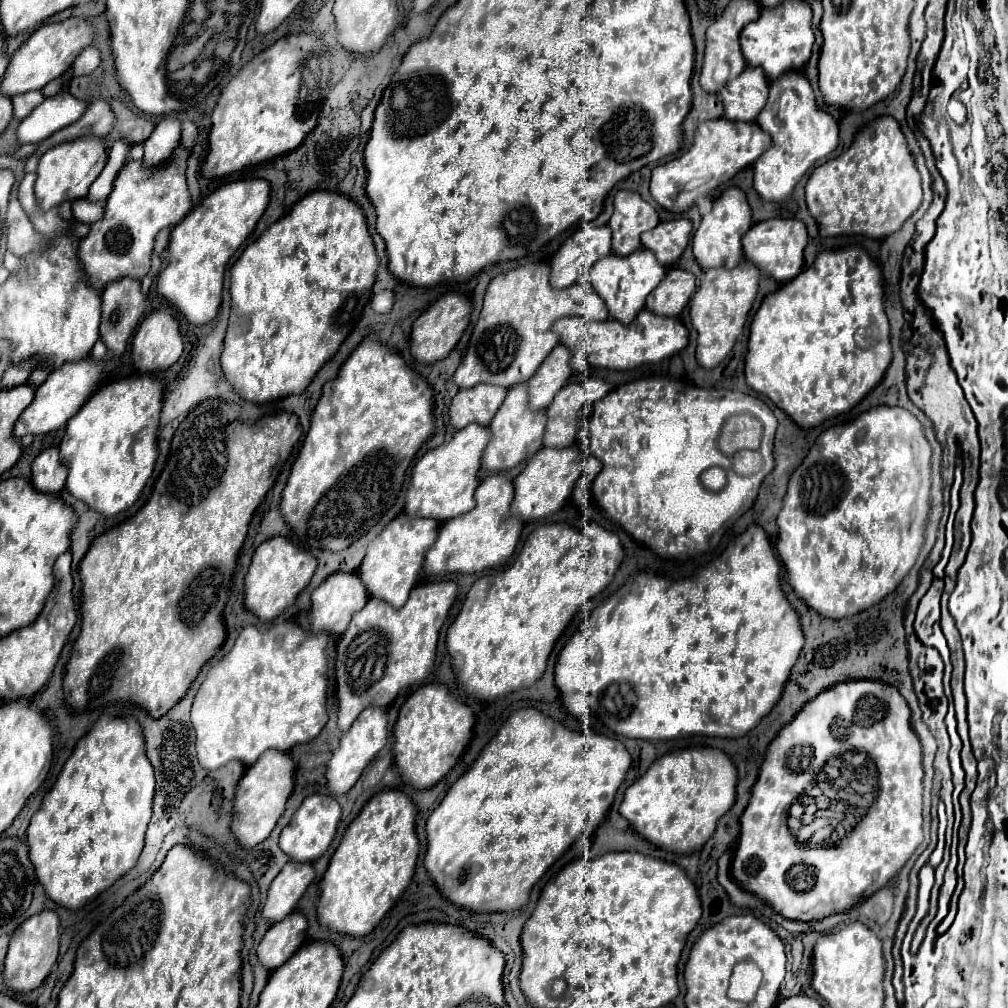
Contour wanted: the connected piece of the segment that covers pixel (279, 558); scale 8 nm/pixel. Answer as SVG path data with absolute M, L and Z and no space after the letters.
M276 536L262 542L252 556L252 562L244 580L244 586L246 586L244 606L264 622L274 620L308 586L312 574L316 572L316 566L318 566L318 560L310 552L292 544L288 538Z

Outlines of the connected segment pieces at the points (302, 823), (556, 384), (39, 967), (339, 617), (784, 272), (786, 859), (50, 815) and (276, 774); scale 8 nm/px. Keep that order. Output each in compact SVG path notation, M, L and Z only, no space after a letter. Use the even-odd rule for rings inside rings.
M312 794L308 798L304 798L304 802L294 812L290 824L284 826L284 830L280 834L280 850L296 862L314 862L332 844L332 840L336 836L338 822L340 822L340 816L342 816L340 804L332 796Z
M558 344L548 354L548 358L540 364L536 374L528 380L530 410L544 410L546 406L550 406L554 394L566 384L566 380L572 374L570 358L572 358L570 350L566 350L566 346L562 346L562 344Z
M46 910L22 922L10 938L8 954L4 960L4 984L14 992L30 992L38 988L50 974L52 966L56 964L58 940L60 940L60 920L56 912Z
M336 572L312 592L312 630L342 634L350 618L368 602L368 590L358 574Z
M772 218L758 222L742 238L744 256L780 284L796 278L802 272L806 242L808 242L808 232L804 222L794 218Z
M876 680L840 682L838 686L834 686L834 690L826 690L826 694L818 694L818 698L810 700L768 746L760 776L752 788L752 798L740 820L742 832L732 862L734 880L744 890L770 902L772 908L788 920L816 922L850 910L862 898L868 898L876 890L884 888L920 846L922 778L924 770L920 742L910 724L910 708L906 700L898 694L898 690L894 690L894 686L890 684L882 684ZM834 762L838 762L840 784L838 828L832 828L830 836L814 836L806 842L800 842L794 838L792 830L786 824L790 804L804 794L804 790L812 784L822 766Z
M102 714L88 734L78 740L56 784L44 796L40 810L28 826L30 860L48 898L64 908L78 910L130 872L144 848L144 834L152 816L152 796L154 770L146 758L146 742L138 720L134 716Z
M268 750L262 758L246 770L242 780L238 782L236 798L234 798L234 812L236 818L232 820L232 832L236 834L242 848L252 848L266 840L274 830L276 822L284 814L284 806L288 796L294 788L294 768L296 764L286 752Z

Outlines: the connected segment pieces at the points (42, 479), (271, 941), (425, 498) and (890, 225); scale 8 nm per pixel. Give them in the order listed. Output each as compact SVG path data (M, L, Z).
M48 448L32 462L32 484L38 492L58 494L66 484L68 468L64 466L58 448Z
M300 912L288 914L284 920L272 924L258 946L258 960L270 972L280 968L304 942L306 918Z
M470 424L458 430L448 442L442 446L426 452L412 470L412 486L406 494L406 508L404 512L412 518L434 518L440 522L452 520L460 514L470 512L476 506L474 490L478 482L480 458L490 442L492 434L488 428L480 424Z
M888 115L874 119L858 131L852 146L842 156L818 166L806 184L806 204L812 218L818 222L822 236L862 234L870 238L886 238L900 230L900 226L920 208L922 186L914 158L898 122Z

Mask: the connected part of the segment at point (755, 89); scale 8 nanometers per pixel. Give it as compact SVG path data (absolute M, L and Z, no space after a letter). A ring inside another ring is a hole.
M746 66L746 70L730 78L718 92L724 104L724 116L730 120L756 120L768 98L768 80L758 66Z

